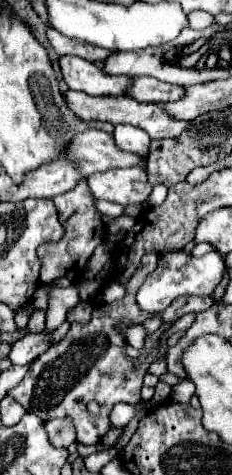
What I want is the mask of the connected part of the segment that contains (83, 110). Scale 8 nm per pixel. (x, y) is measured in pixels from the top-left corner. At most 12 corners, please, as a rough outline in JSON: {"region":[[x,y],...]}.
{"region":[[65,92],[79,118],[133,124],[153,140],[179,138],[191,122],[131,96]]}

